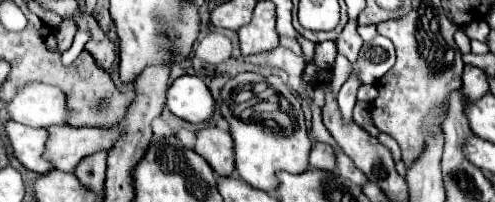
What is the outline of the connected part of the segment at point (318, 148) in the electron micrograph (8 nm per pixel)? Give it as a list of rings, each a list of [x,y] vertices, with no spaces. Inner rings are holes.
[[[313,143],[309,165],[315,169],[323,169],[323,171],[335,171],[337,161],[333,157],[333,147],[327,143]]]

